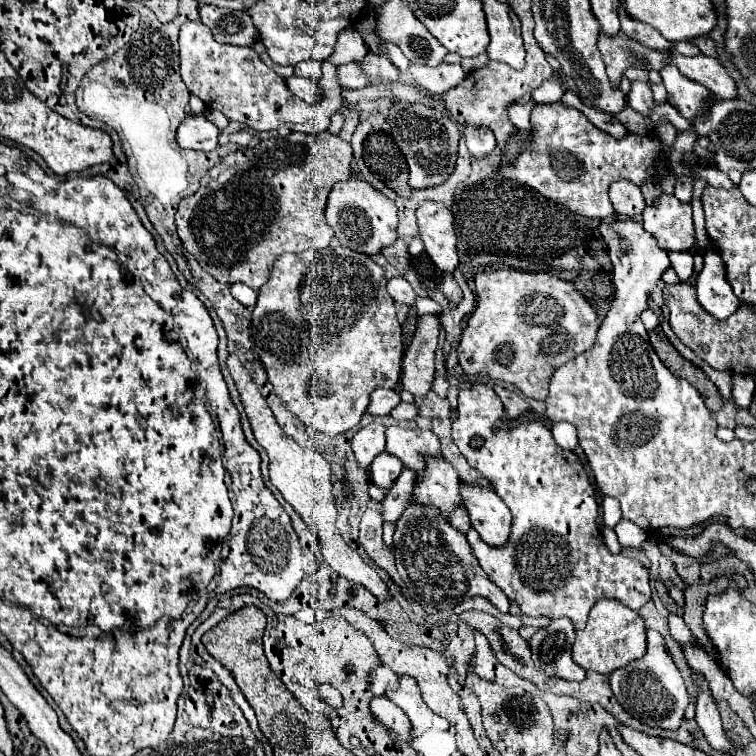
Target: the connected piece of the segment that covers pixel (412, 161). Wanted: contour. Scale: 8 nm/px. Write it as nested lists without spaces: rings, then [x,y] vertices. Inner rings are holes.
[[[395,101],[389,109],[387,119],[391,123],[391,135],[397,141],[401,153],[405,155],[409,167],[409,187],[429,189],[445,183],[453,173],[457,161],[457,143],[461,137],[459,125],[451,121],[447,113],[419,101]]]

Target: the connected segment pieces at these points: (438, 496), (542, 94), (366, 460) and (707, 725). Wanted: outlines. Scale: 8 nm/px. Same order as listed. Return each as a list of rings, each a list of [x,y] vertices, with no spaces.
[[[427,459],[427,471],[417,477],[417,487],[413,491],[413,501],[431,503],[441,509],[445,517],[455,505],[461,505],[459,495],[459,475],[445,459]]]
[[[551,77],[551,79],[547,79],[539,89],[535,89],[533,101],[537,101],[539,105],[543,105],[543,103],[553,103],[553,101],[559,101],[561,95],[563,95],[561,83],[559,83],[555,77]]]
[[[369,423],[367,427],[355,433],[351,447],[359,465],[367,469],[373,459],[385,451],[385,427],[381,423]]]
[[[693,671],[693,677],[699,685],[699,695],[697,695],[697,715],[695,715],[695,721],[699,723],[701,731],[705,733],[709,745],[717,751],[729,751],[731,749],[731,743],[727,741],[725,737],[725,731],[721,727],[721,717],[719,717],[719,711],[713,703],[713,697],[711,697],[711,691],[707,687],[707,679],[703,679],[703,675],[699,675],[699,671]]]

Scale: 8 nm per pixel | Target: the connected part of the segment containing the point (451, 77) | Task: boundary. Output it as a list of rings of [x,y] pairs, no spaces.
[[[441,63],[437,67],[409,65],[409,73],[415,79],[415,83],[419,83],[423,89],[431,93],[443,93],[461,83],[465,77],[461,65],[447,65],[447,63]]]

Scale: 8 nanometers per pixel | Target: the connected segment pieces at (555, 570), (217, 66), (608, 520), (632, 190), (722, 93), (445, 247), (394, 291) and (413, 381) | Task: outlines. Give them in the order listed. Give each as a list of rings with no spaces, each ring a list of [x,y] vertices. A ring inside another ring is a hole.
[[[473,385],[471,389],[459,391],[457,417],[451,427],[455,445],[467,463],[479,471],[505,501],[513,513],[513,527],[507,543],[503,547],[491,547],[479,539],[479,535],[469,529],[467,541],[479,559],[481,569],[487,577],[521,609],[521,613],[531,617],[569,617],[577,629],[583,629],[591,607],[599,599],[619,599],[623,605],[639,611],[651,599],[649,569],[635,557],[623,553],[613,555],[599,531],[599,505],[595,499],[595,489],[583,469],[579,457],[565,447],[559,447],[551,431],[541,421],[519,421],[505,419],[505,407],[489,385]]]
[[[187,21],[179,33],[179,57],[181,57],[181,79],[187,89],[197,95],[209,109],[225,113],[231,121],[239,121],[255,131],[279,129],[281,123],[303,123],[307,121],[307,103],[295,99],[287,91],[287,83],[273,69],[269,69],[251,47],[221,45],[211,35],[211,29],[201,21]]]
[[[605,497],[602,503],[603,523],[607,527],[614,528],[622,518],[619,501],[613,497]]]
[[[625,179],[615,181],[611,185],[611,203],[613,203],[617,215],[629,217],[629,219],[639,217],[645,207],[645,199],[643,199],[641,189],[633,183],[627,183]]]
[[[677,53],[667,61],[675,63],[687,79],[705,85],[715,97],[719,97],[719,99],[737,99],[735,79],[729,75],[729,71],[721,65],[719,59],[707,57],[707,55],[683,57],[683,55]]]
[[[425,201],[417,209],[419,237],[425,243],[427,255],[443,273],[453,273],[459,265],[455,227],[449,225],[451,211],[435,201]]]
[[[393,277],[387,281],[387,291],[389,295],[397,301],[397,303],[405,303],[405,305],[413,305],[415,301],[415,291],[413,287],[403,279],[403,277]]]
[[[423,315],[417,321],[417,329],[411,345],[403,357],[401,385],[415,397],[425,397],[431,391],[435,375],[435,349],[439,337],[439,317]]]

